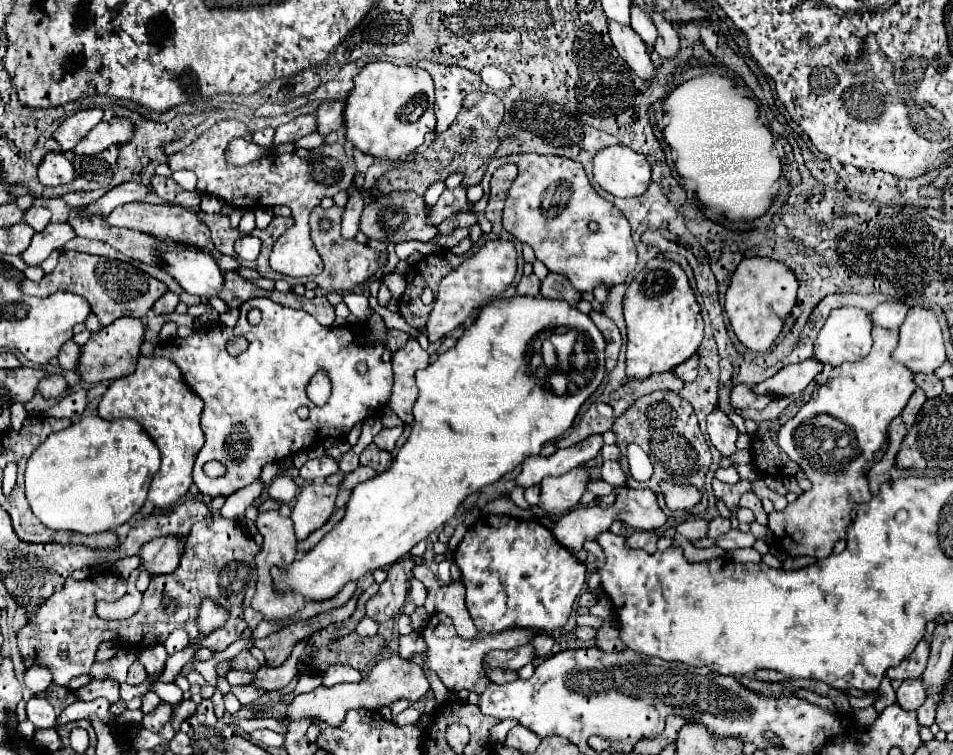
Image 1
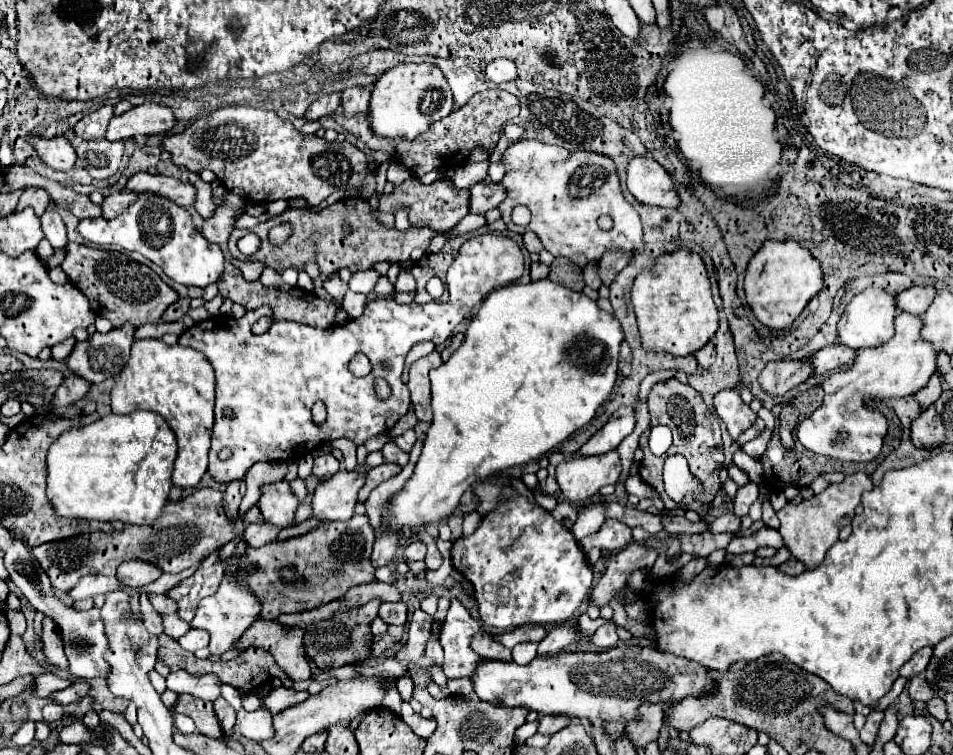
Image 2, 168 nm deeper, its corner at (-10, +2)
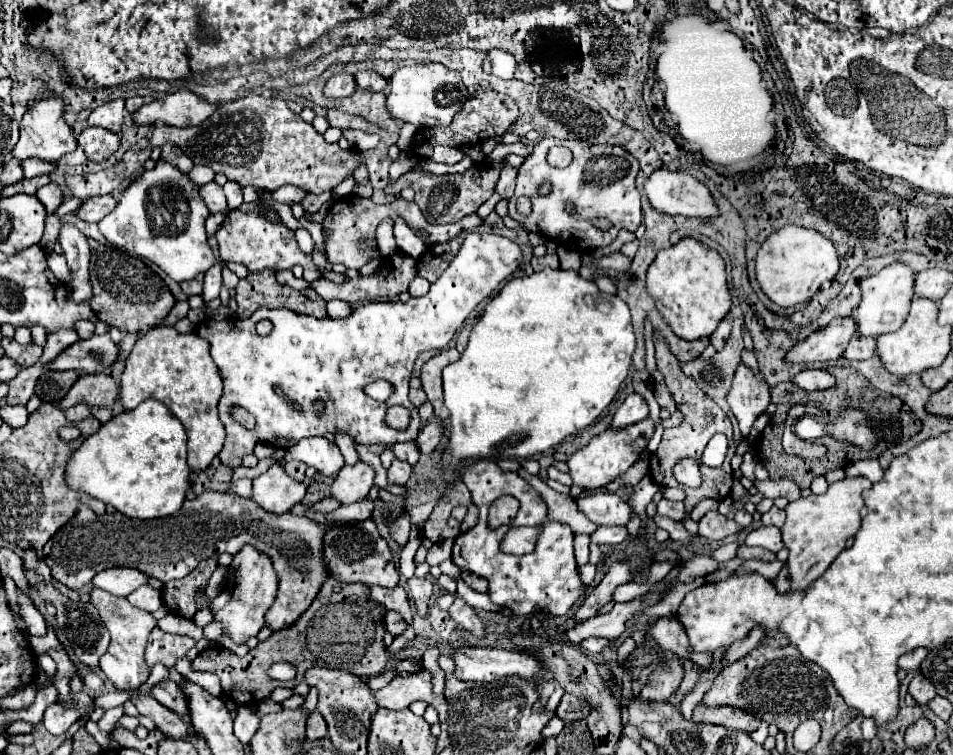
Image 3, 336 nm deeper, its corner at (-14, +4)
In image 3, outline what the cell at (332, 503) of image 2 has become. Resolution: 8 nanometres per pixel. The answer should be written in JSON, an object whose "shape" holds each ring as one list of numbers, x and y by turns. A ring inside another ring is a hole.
{"shape":[[358,461,354,467,344,465,340,469,330,487,330,495,342,505,352,505,366,499,372,485,374,485,374,469]]}

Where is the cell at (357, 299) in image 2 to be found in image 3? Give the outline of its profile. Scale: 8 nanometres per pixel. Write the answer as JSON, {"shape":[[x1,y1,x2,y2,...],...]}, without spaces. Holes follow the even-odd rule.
{"shape":[[402,251,390,255,384,259,380,271,372,277,360,277,360,279,350,279,342,285,336,285,328,279,316,279,310,283,310,287,320,295,324,297,326,301,332,301,332,299,342,299,342,301,348,301,348,303,366,303,366,301,386,301,382,297,398,297,402,291,408,289,408,283,414,279,416,275,416,265,414,265,414,259,410,255,404,255]]}

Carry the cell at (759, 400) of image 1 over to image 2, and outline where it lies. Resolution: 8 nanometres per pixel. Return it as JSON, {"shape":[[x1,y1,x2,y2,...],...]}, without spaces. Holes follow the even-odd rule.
{"shape":[[808,359,770,361,764,367,764,371,760,373,760,385,770,395,784,395,790,389,794,389,796,385,804,383,810,375,812,375,812,365]]}

